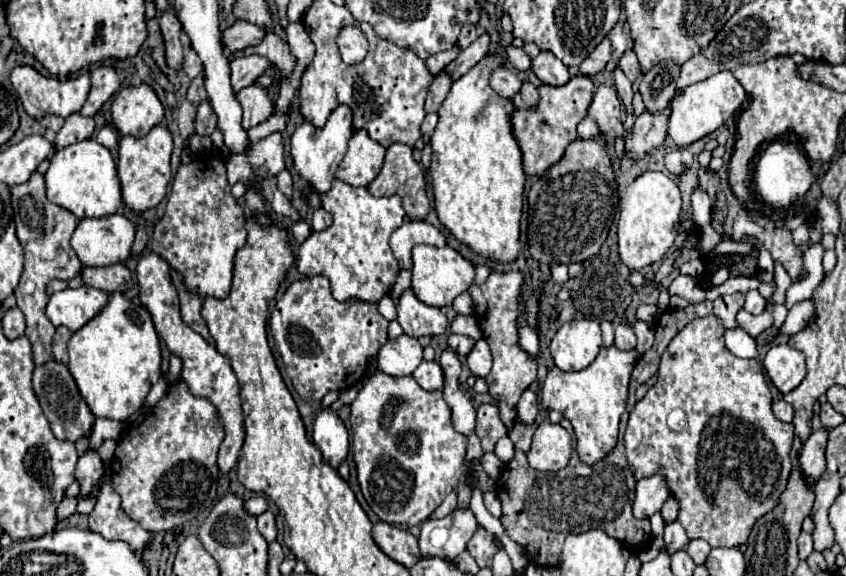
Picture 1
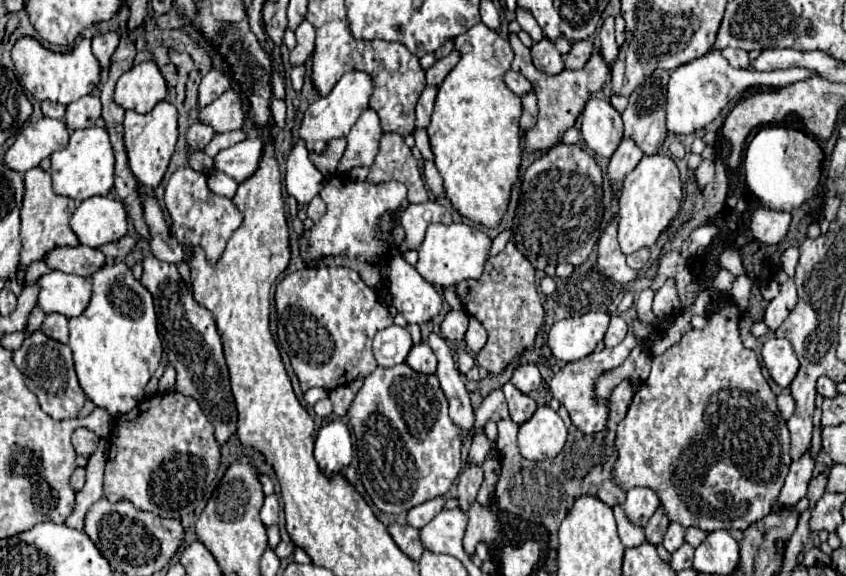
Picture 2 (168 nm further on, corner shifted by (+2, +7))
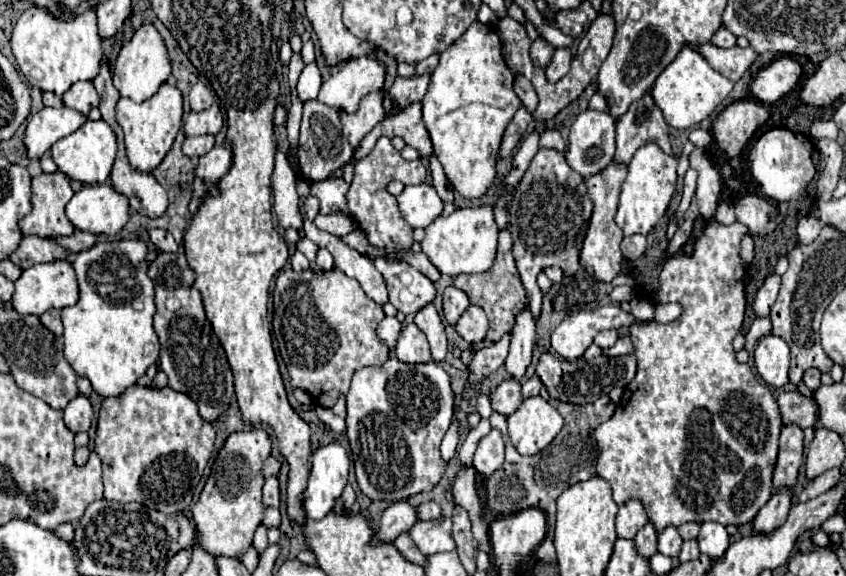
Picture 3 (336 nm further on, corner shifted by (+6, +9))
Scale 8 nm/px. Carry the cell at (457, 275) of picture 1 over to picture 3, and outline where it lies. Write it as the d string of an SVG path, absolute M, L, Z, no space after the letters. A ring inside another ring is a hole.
M482 206L482 208L454 210L450 216L438 216L426 228L426 236L420 244L422 252L440 270L440 274L454 278L458 274L486 272L496 256L496 240L498 240L498 226L494 222L492 208Z

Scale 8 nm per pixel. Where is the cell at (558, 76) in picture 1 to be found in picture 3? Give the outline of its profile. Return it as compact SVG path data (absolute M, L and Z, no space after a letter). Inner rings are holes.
M536 38L536 40L532 42L530 58L532 58L532 62L534 62L536 66L546 68L546 66L550 64L552 56L554 56L554 48L552 48L552 44L548 44L544 38Z

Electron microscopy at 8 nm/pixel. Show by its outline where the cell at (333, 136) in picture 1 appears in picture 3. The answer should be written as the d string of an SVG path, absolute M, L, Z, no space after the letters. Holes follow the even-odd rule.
M362 56L348 60L320 88L316 100L336 108L336 112L356 112L362 96L382 90L386 66L374 58Z

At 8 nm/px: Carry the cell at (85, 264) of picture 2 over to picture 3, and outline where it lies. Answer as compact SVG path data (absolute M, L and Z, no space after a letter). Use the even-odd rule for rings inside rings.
M26 236L22 238L18 250L10 256L14 264L20 268L30 268L34 264L52 262L52 260L70 260L70 252L56 244L52 238L40 238L40 236Z

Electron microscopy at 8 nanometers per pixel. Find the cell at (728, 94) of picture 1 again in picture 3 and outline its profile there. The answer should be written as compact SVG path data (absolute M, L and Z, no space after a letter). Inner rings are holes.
M684 46L680 54L674 58L674 62L656 78L652 86L652 96L656 106L662 110L666 124L684 130L708 118L716 110L716 106L732 92L732 88L734 82L716 72L698 50Z

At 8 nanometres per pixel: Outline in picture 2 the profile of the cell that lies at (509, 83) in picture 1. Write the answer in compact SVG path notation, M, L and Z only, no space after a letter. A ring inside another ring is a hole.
M512 70L506 74L506 84L508 84L508 88L510 88L516 96L524 96L524 94L532 92L532 84L530 84L522 74L516 74L516 72L512 72Z

